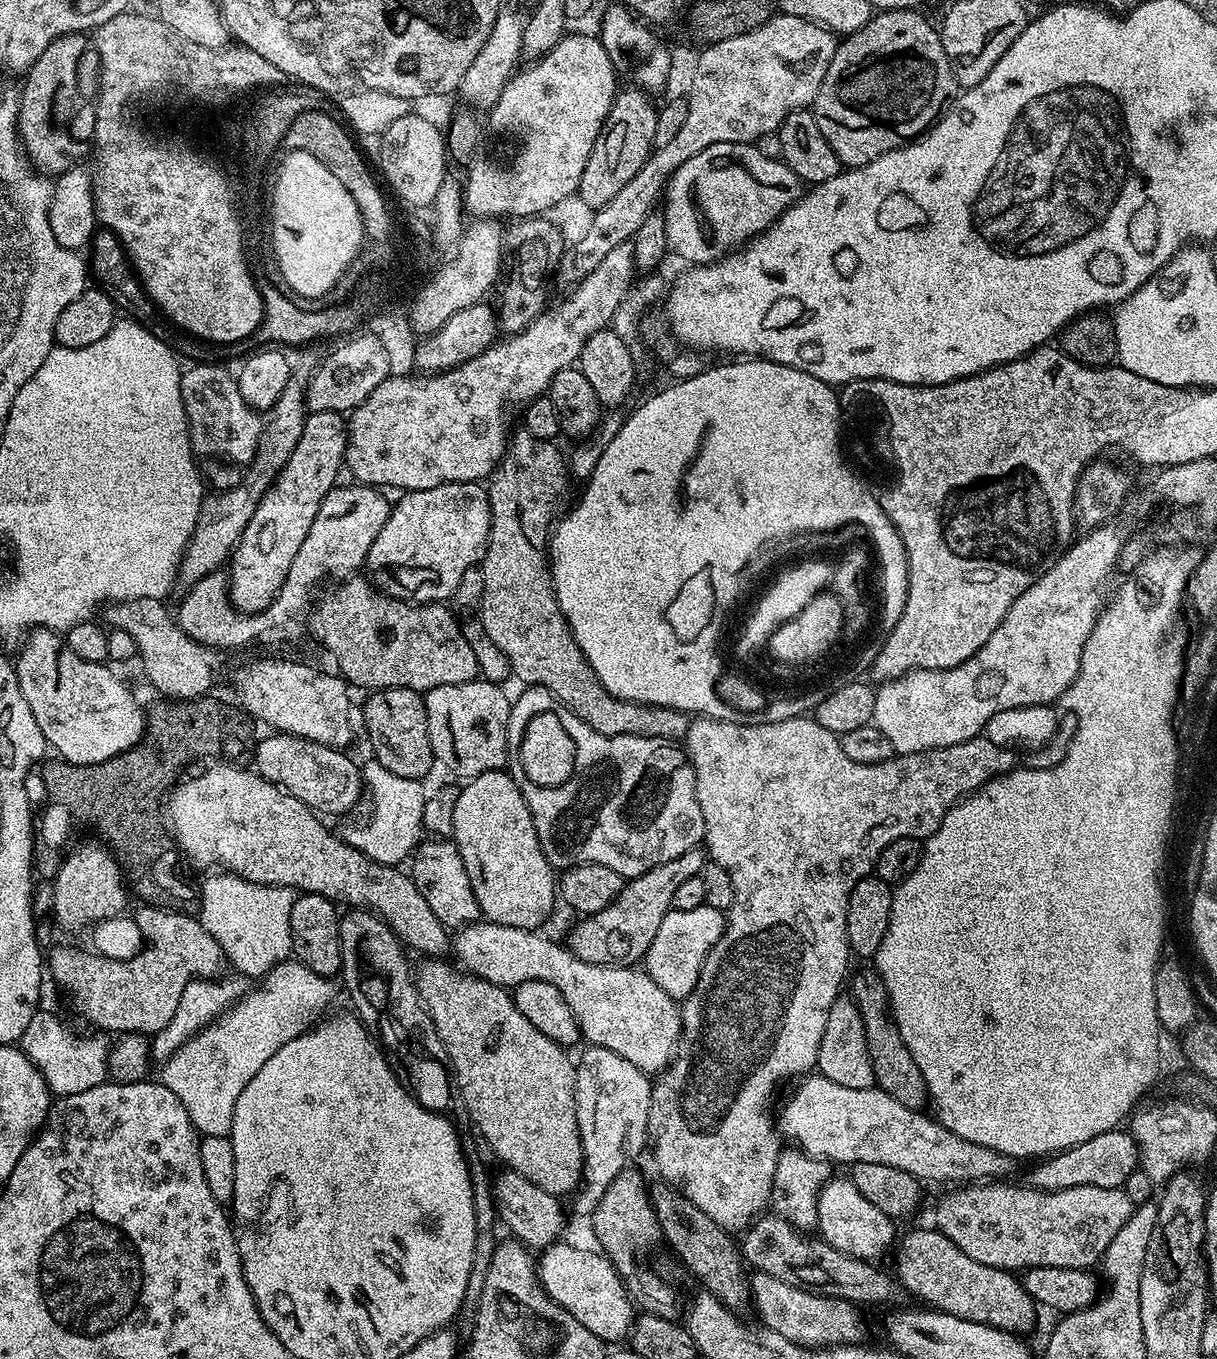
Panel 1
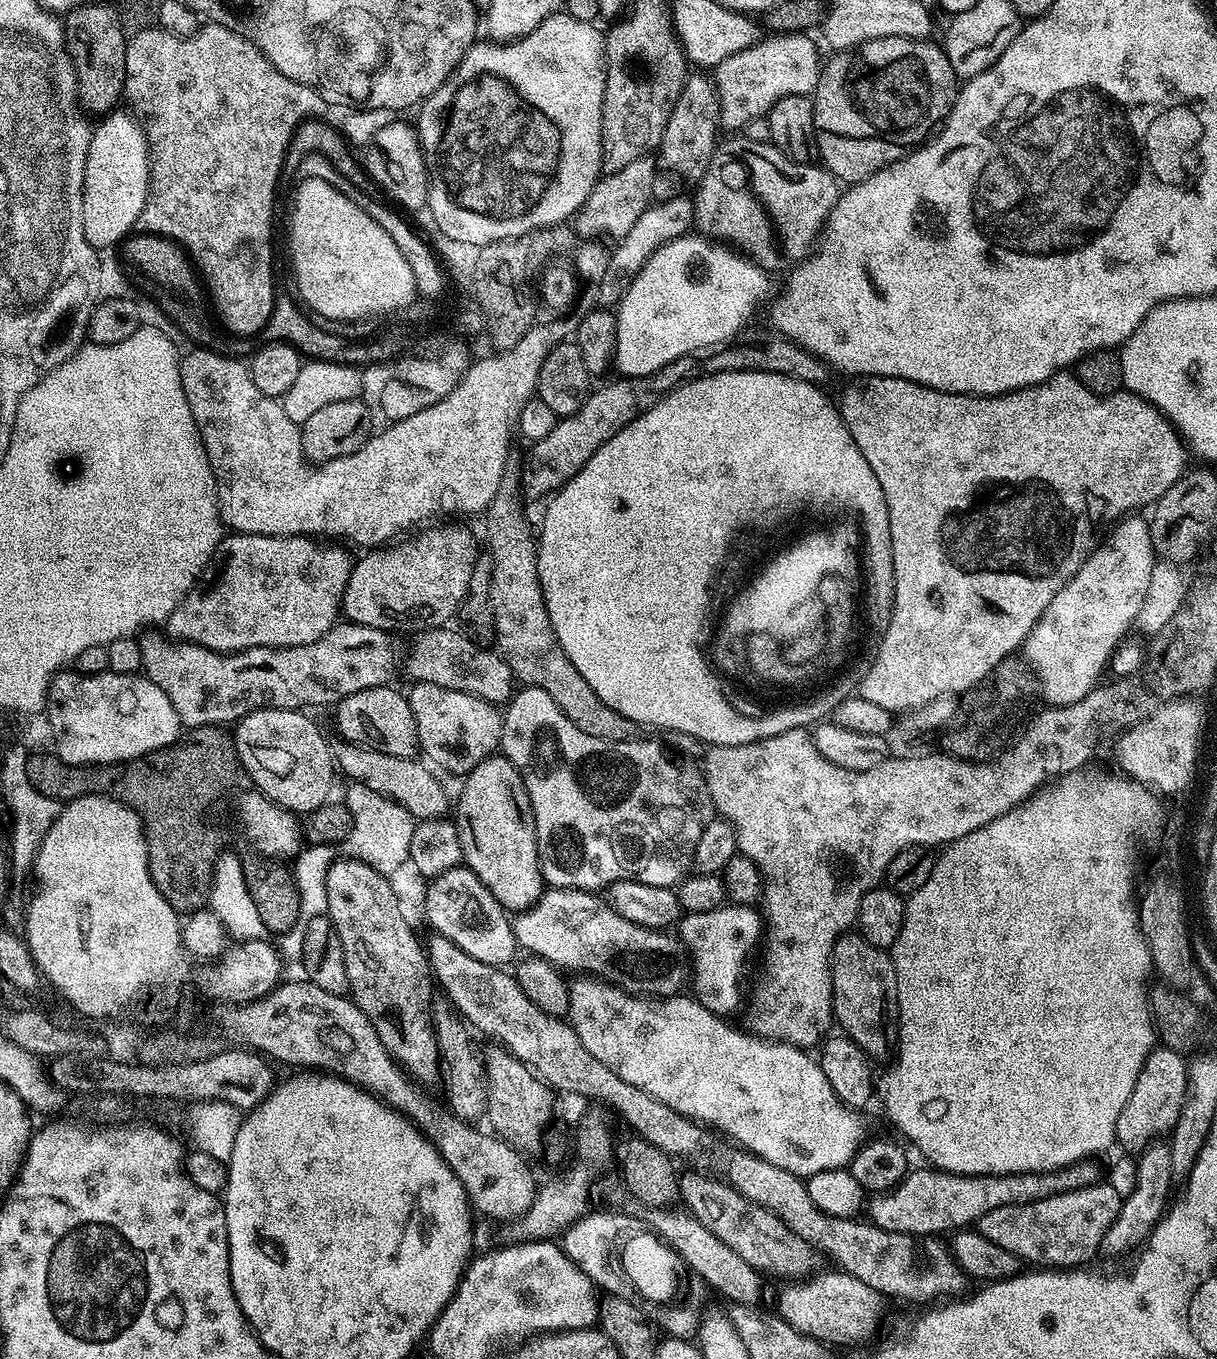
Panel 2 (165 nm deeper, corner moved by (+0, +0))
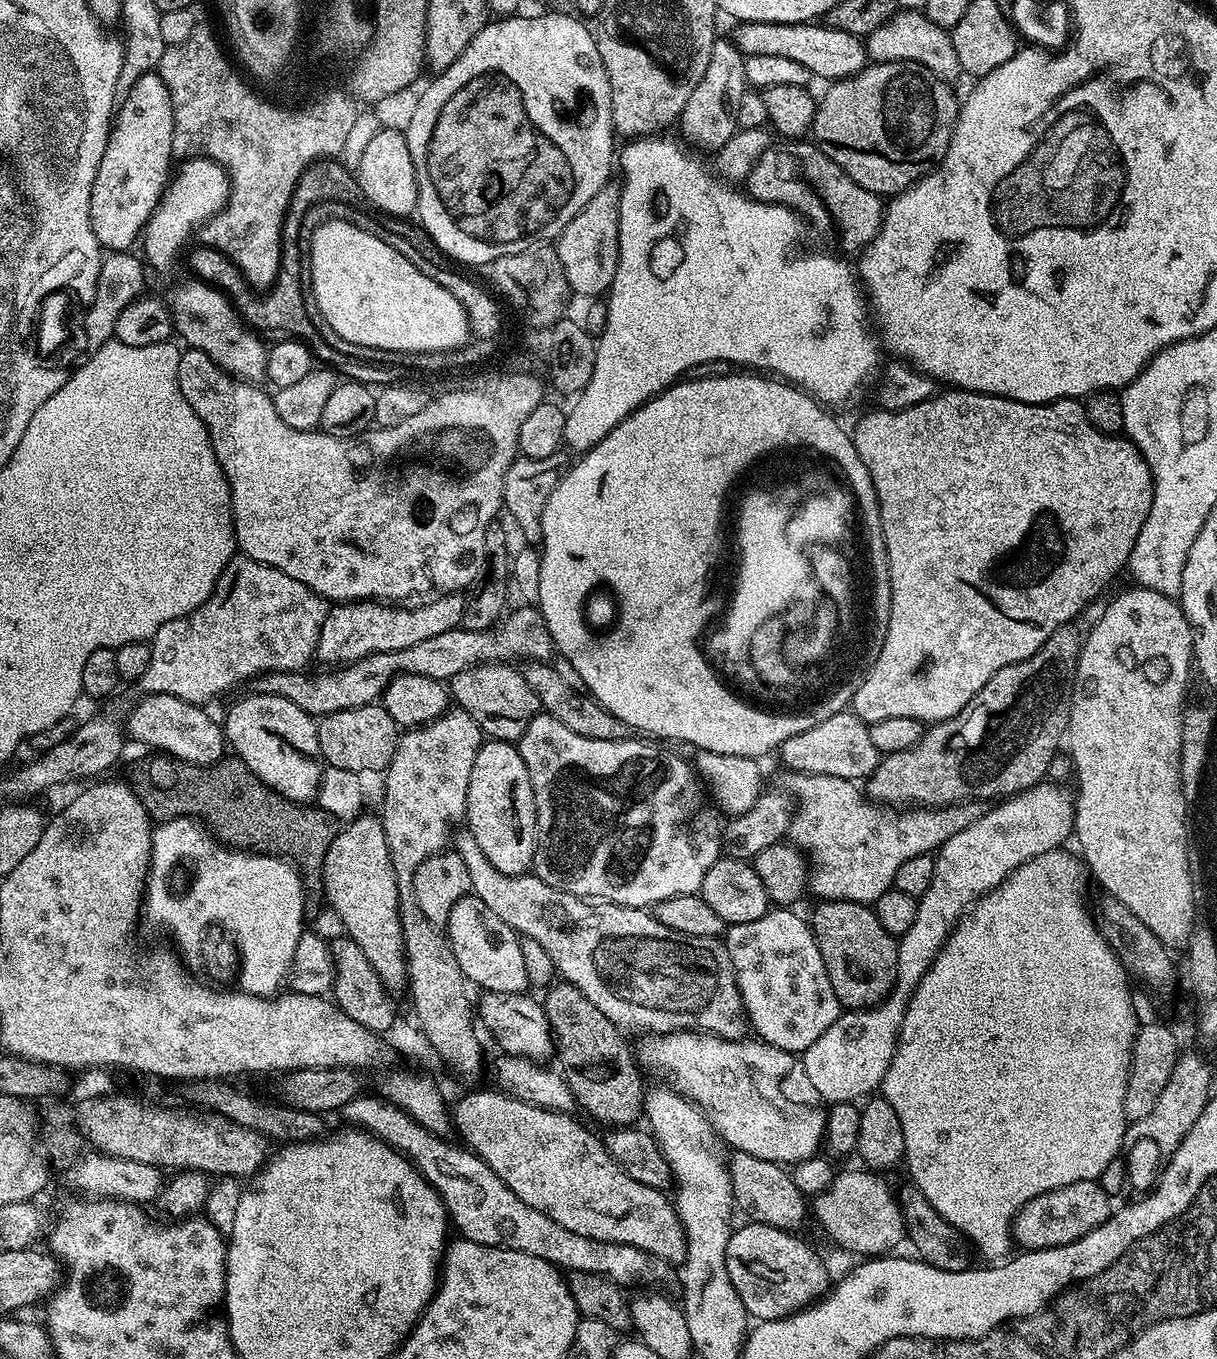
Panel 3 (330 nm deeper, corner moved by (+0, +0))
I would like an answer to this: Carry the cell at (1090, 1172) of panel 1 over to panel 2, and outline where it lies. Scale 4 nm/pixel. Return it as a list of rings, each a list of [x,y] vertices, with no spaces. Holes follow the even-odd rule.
[[[1089,1159],[1060,1168],[1057,1172],[1037,1172],[1030,1175],[958,1176],[941,1172],[931,1166],[913,1167],[904,1179],[890,1190],[877,1192],[867,1201],[867,1219],[887,1232],[911,1236],[936,1236],[953,1230],[968,1230],[990,1210],[1007,1204],[1025,1204],[1054,1194],[1088,1188],[1101,1179],[1102,1172]]]

